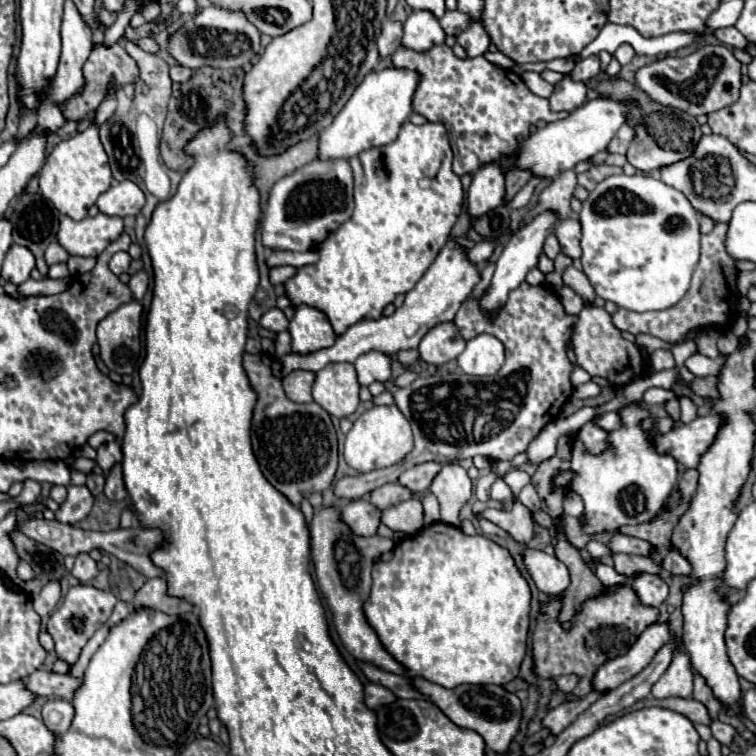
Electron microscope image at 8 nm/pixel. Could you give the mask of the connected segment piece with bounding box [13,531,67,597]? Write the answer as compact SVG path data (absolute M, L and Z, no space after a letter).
M19 531L13 533L13 541L17 545L19 557L25 559L33 567L33 571L35 571L35 577L25 583L25 591L31 597L39 595L39 591L49 581L61 581L63 579L63 575L67 571L63 567L63 557L57 551L53 551L53 549L41 545L41 543L33 541L33 539L29 539L27 535L23 535Z

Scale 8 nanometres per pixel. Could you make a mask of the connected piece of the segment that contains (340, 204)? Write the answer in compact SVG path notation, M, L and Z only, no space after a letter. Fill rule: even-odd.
M313 159L291 175L279 179L263 211L261 237L269 249L309 251L319 247L353 213L353 175L345 159Z

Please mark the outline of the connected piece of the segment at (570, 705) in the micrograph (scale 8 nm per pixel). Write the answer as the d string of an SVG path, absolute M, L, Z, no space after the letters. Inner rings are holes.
M591 691L587 697L583 699L575 699L575 701L567 701L561 703L559 707L551 709L545 719L543 719L543 727L547 727L551 731L551 735L559 735L567 725L571 725L579 713L583 713L593 701L597 701L601 695Z

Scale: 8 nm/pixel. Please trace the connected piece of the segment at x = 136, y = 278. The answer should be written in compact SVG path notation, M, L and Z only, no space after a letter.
M139 271L139 273L135 273L133 277L131 277L131 281L129 281L129 289L133 291L133 295L135 295L135 299L143 299L143 295L145 295L145 291L147 291L147 287L149 287L149 275L147 275L147 271Z

